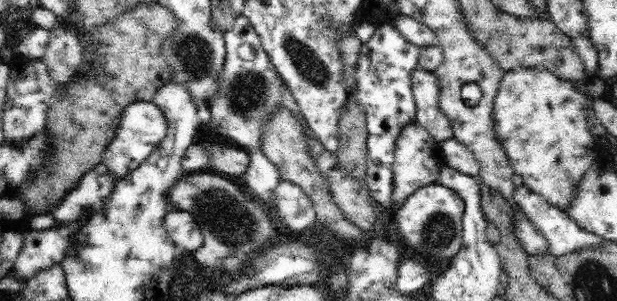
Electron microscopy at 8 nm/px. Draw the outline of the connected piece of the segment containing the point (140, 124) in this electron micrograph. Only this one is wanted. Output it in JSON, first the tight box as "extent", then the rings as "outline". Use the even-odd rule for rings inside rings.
{"extent":[103,102,167,179],"outline":[[[133,102],[122,111],[115,131],[115,137],[107,145],[103,154],[103,164],[117,179],[130,174],[140,163],[143,163],[155,151],[155,148],[167,135],[167,118],[160,108],[152,102]]]}

